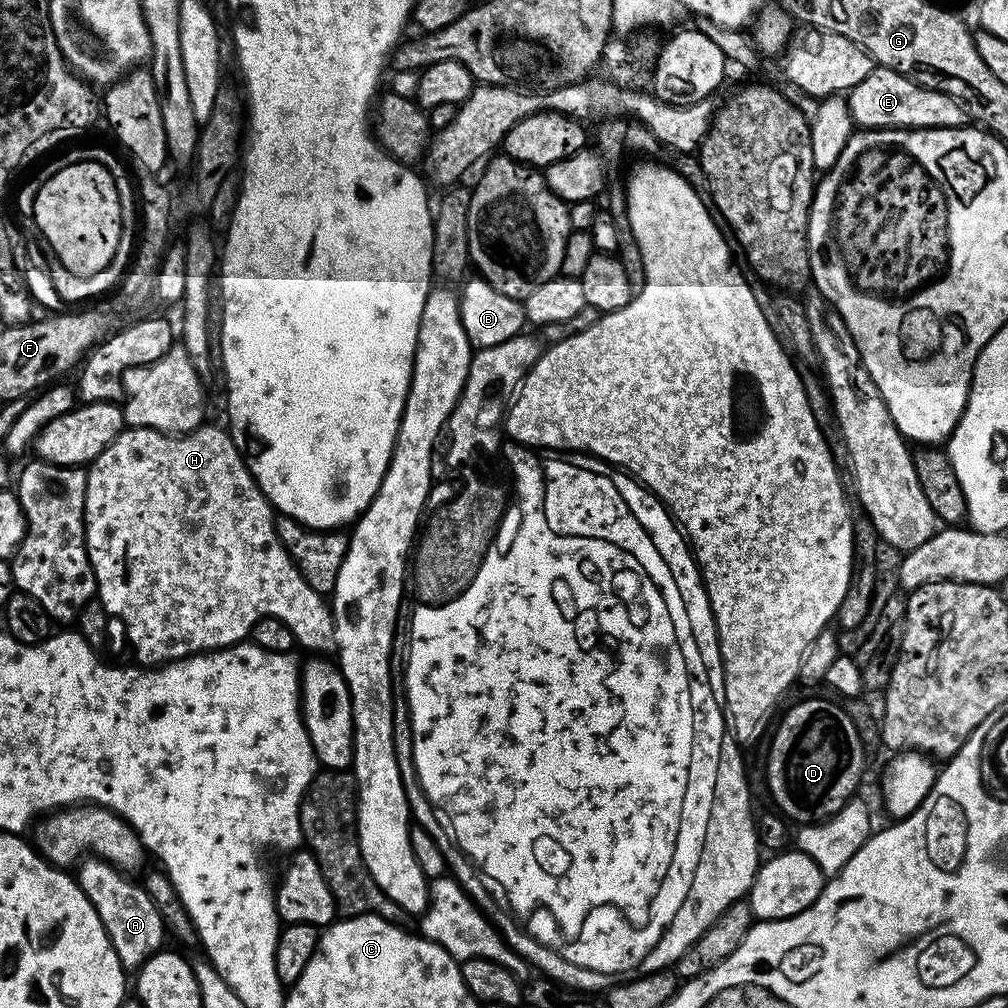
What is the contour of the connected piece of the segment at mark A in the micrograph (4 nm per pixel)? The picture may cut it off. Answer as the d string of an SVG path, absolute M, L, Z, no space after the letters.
M92 854L87 858L79 861L74 879L86 898L90 898L94 910L98 910L98 918L102 918L102 926L118 954L120 965L125 970L139 970L165 947L166 927L158 906L152 901L143 883L135 884L131 875L121 872L116 865L105 862L99 855Z

